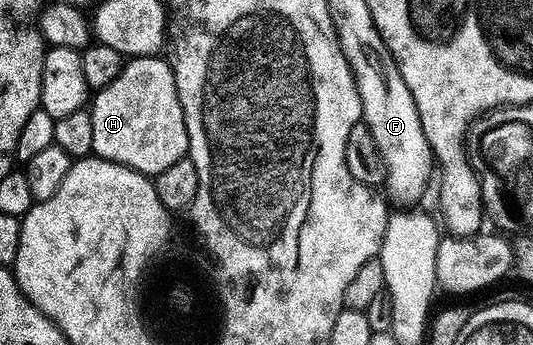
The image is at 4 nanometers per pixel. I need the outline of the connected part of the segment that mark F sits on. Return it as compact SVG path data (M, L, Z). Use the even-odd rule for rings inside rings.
M385 68L379 72L351 73L357 82L357 92L361 94L362 123L367 125L369 134L373 134L373 142L377 142L377 150L381 150L381 158L385 162L386 195L392 201L395 199L399 206L418 205L415 203L427 188L431 166L433 170L433 157L425 130L421 130L421 114L417 114L409 86Z

